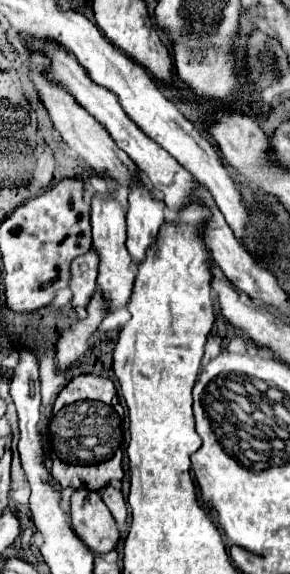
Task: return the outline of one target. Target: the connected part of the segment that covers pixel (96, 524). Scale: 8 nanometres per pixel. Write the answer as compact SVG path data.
M92 489L72 493L72 527L94 553L112 551L120 539L116 521L110 517L100 493Z

